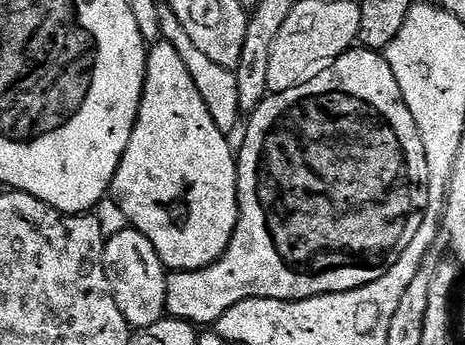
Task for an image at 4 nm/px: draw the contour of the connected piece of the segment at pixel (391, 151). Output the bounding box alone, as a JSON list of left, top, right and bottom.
[165,48,429,328]

